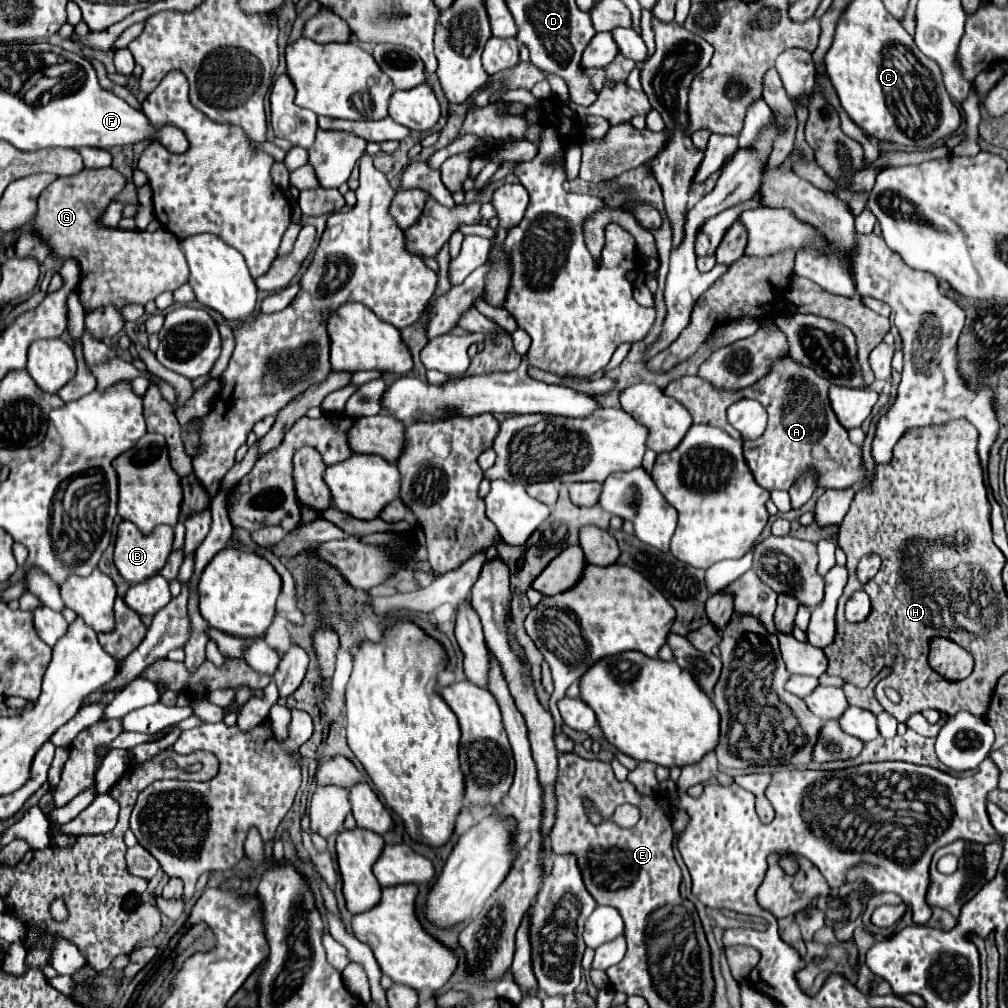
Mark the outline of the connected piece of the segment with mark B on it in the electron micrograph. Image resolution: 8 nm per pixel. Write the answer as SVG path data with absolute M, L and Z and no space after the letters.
M122 521L118 525L118 537L116 537L116 549L114 549L114 565L130 585L142 583L144 579L152 577L154 573L158 573L166 565L166 559L168 559L168 555L172 551L172 541L174 541L174 529L168 527L168 525L160 525L152 533L144 535L130 521Z

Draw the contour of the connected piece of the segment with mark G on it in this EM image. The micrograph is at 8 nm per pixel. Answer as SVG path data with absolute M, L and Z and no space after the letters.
M112 167L106 169L82 169L82 173L76 173L74 177L60 177L54 181L38 199L38 213L36 219L22 227L20 231L26 231L30 227L38 229L42 239L46 239L52 247L52 251L64 261L66 257L76 257L82 269L82 279L80 279L80 301L86 307L86 311L106 307L106 305L116 305L118 309L126 303L140 303L146 305L152 301L156 295L162 291L174 291L180 285L188 281L188 265L184 259L184 253L178 245L178 239L168 233L163 227L155 232L147 230L124 230L110 229L100 225L100 217L108 203L114 199L116 193L120 193L126 185L126 177L118 173Z

